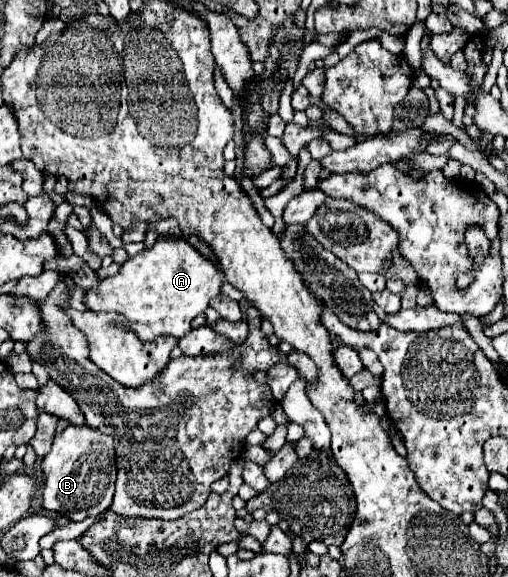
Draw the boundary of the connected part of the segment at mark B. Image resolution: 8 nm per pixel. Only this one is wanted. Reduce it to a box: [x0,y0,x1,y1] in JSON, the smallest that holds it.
[43,424,117,522]

